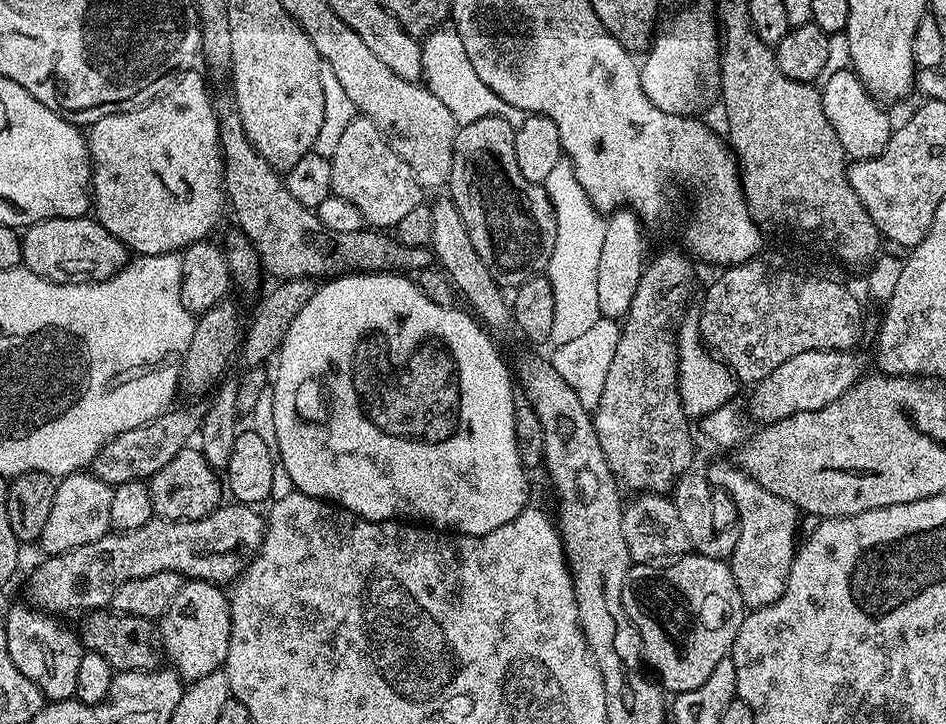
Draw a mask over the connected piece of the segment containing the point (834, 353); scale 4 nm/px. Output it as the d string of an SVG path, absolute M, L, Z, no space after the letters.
M827 348L794 354L790 362L778 366L774 374L770 374L751 389L753 408L764 422L771 422L830 406L830 402L842 398L842 394L851 390L865 375L864 360L858 353L856 350Z

